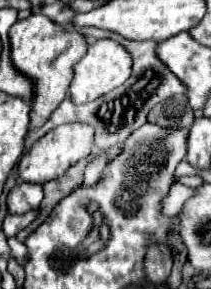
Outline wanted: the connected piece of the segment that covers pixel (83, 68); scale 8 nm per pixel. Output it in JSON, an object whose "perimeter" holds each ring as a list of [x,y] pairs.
{"perimeter":[[[99,39],[93,45],[89,45],[83,59],[79,59],[79,63],[75,63],[73,79],[69,85],[71,101],[79,103],[79,105],[95,101],[97,97],[123,85],[129,75],[131,75],[131,55],[127,51],[123,51],[123,47],[119,43],[115,43],[111,39]]]}

